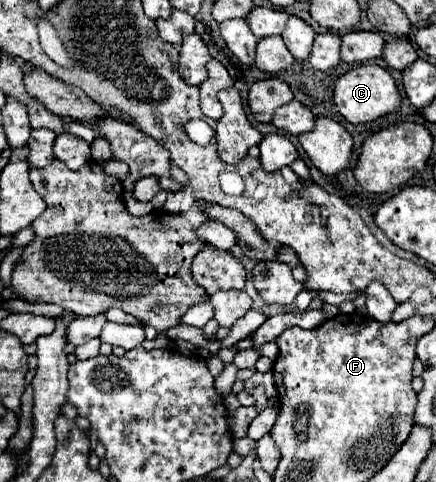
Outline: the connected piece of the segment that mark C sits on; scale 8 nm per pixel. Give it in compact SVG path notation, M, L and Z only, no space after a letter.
M362 64L358 68L348 70L344 76L340 76L336 80L334 104L338 106L340 114L350 124L364 124L364 122L372 122L380 116L394 112L402 104L402 96L388 70L384 70L382 66L376 66L376 64Z

